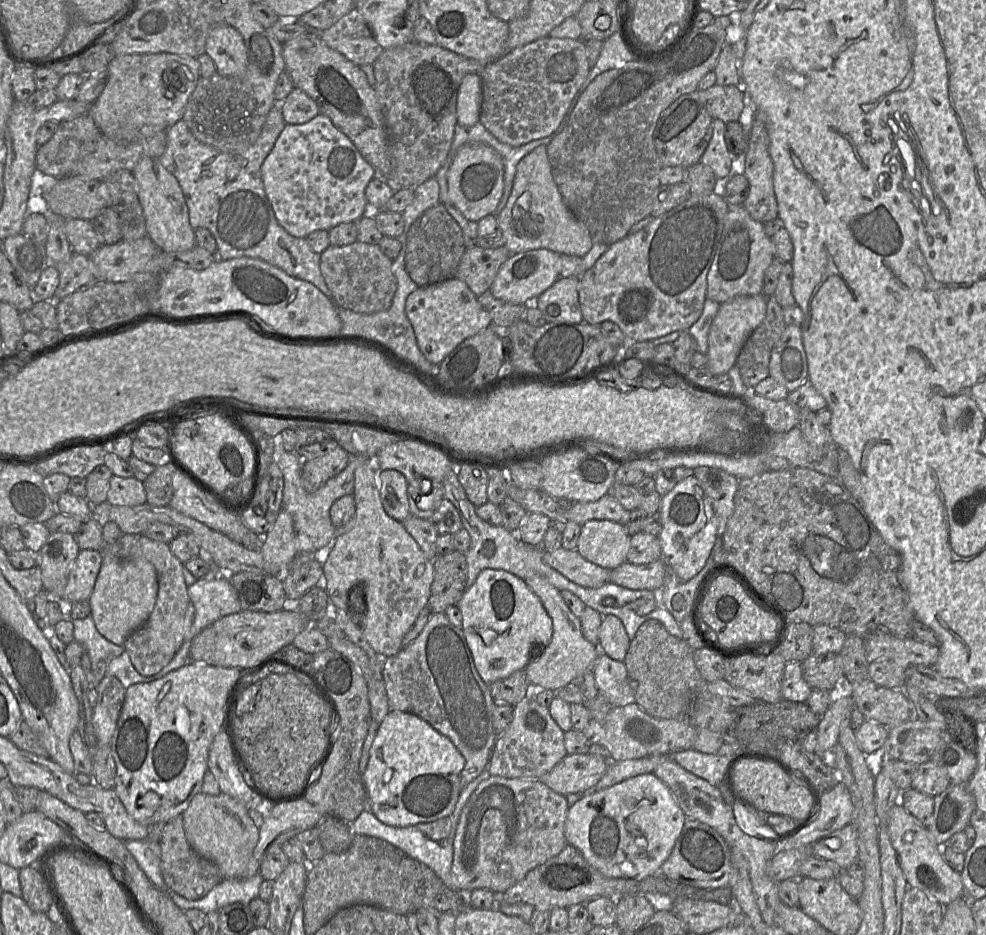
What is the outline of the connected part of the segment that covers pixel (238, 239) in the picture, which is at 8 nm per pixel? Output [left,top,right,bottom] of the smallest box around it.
[159,101,331,298]

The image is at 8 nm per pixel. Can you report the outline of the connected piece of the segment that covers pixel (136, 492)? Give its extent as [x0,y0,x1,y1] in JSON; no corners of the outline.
[107,474,146,506]

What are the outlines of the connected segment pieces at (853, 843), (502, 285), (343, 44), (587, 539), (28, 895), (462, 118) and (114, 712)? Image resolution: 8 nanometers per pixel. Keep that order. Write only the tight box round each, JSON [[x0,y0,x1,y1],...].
[[811,821,858,869],[490,249,560,305],[320,8,385,66],[576,520,630,569],[19,865,51,913],[456,74,482,128],[92,675,126,745]]

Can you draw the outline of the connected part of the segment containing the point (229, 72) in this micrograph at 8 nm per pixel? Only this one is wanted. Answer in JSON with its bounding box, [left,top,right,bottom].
[206,25,248,77]

